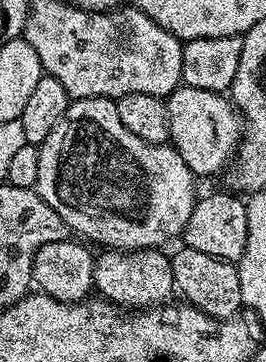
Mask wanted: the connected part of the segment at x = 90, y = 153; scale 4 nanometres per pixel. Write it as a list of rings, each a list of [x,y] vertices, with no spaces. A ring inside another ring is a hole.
[[[74,99],[65,116],[61,116],[57,128],[45,136],[37,149],[34,189],[38,190],[45,204],[49,204],[49,208],[65,220],[68,231],[88,243],[100,242],[100,247],[112,250],[163,248],[168,242],[178,239],[185,224],[189,224],[189,216],[197,201],[197,175],[191,171],[189,164],[185,164],[185,160],[181,160],[174,146],[149,144],[141,140],[141,136],[133,136],[133,132],[121,124],[116,99]]]

